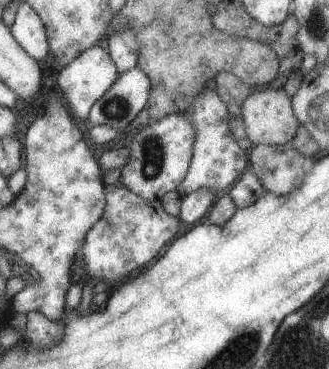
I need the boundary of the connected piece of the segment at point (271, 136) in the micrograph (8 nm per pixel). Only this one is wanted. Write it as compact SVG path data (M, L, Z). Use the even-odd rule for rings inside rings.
M283 89L248 90L246 98L241 102L241 117L246 136L253 146L286 144L293 139L299 125L291 107L291 98Z

